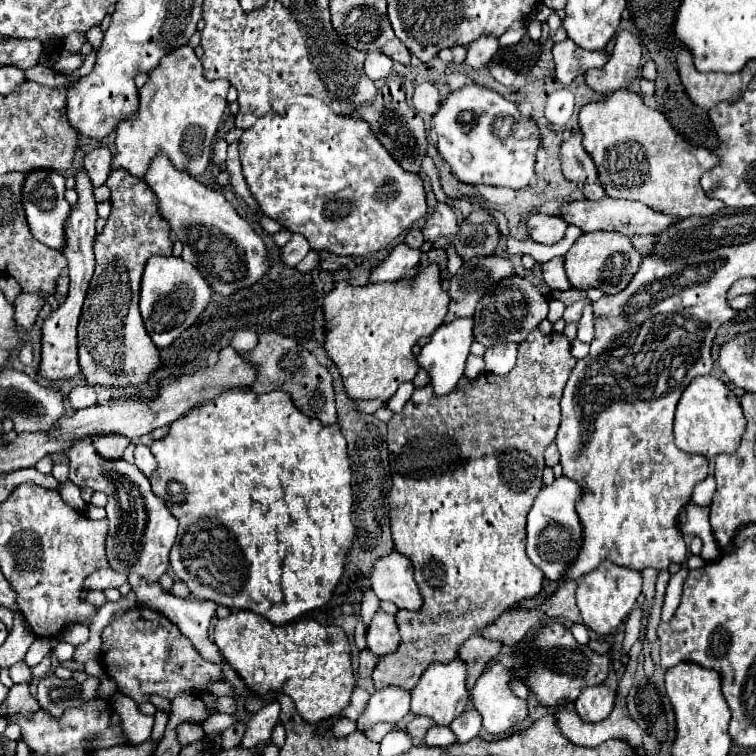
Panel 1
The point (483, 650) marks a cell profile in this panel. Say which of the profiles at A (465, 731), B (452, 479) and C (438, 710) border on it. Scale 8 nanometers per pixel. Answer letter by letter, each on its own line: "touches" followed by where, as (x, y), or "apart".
A: apart
B: touches (464, 641)
C: touches (466, 672)

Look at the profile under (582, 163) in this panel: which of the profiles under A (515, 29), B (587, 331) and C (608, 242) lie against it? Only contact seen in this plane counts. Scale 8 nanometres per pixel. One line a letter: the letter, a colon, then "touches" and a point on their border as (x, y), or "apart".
A: apart
B: apart
C: apart

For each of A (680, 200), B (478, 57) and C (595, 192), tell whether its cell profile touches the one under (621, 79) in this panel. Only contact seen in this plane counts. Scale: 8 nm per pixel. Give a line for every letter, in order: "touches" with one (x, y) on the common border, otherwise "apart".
A: touches (615, 89)
B: apart
C: apart

